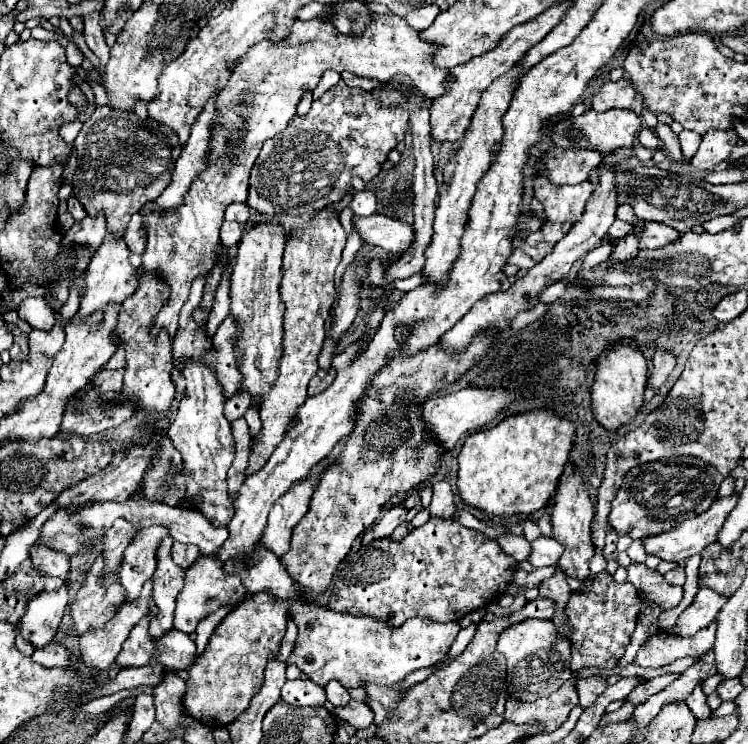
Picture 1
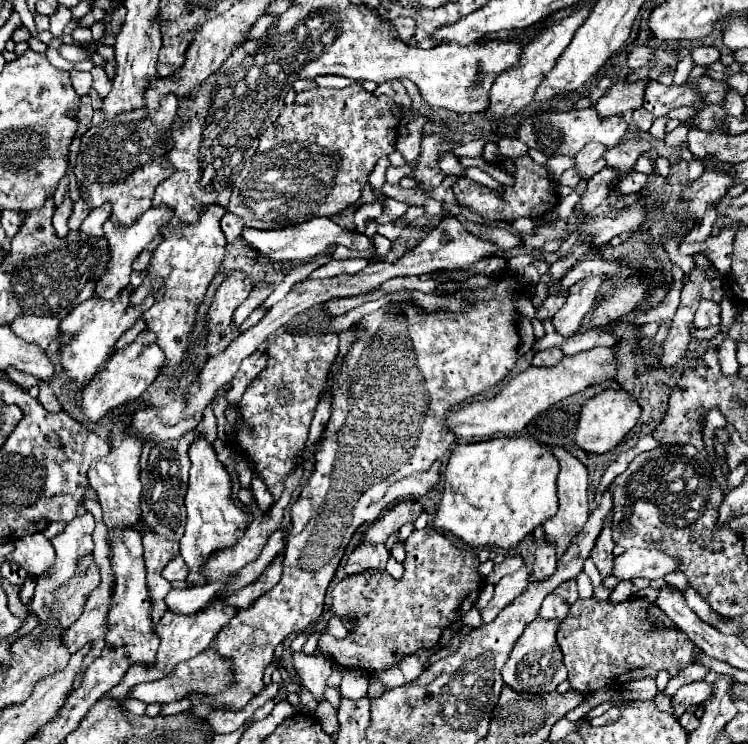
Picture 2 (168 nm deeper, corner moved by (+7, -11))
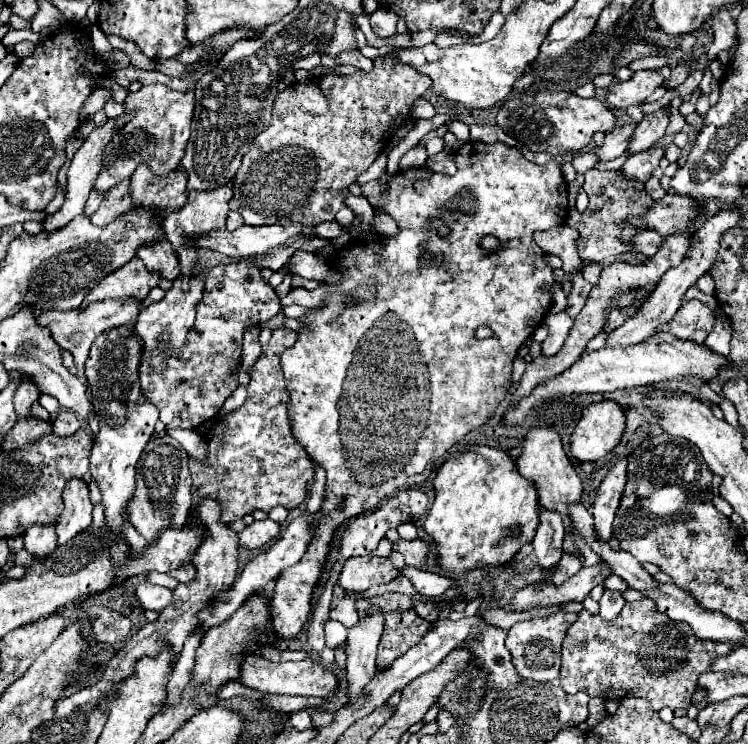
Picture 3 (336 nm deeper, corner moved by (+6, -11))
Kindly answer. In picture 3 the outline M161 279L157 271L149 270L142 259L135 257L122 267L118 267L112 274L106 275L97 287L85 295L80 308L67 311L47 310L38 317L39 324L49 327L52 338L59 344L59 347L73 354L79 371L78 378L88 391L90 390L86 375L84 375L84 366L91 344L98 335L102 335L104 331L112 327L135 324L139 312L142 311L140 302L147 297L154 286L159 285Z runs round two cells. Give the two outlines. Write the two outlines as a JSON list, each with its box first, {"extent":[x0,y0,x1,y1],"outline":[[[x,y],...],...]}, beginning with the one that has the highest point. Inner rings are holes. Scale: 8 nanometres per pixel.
[{"extent":[80,257,161,308],"outline":[[[135,257],[112,274],[106,275],[97,287],[85,295],[80,308],[104,299],[131,299],[141,302],[154,286],[159,285],[161,279],[157,271],[149,270],[142,259]]]},{"extent":[38,299,141,391],"outline":[[[104,299],[89,303],[87,307],[77,308],[67,311],[47,310],[38,317],[39,324],[49,327],[52,338],[59,344],[62,350],[66,350],[73,354],[74,362],[78,368],[78,378],[82,381],[88,391],[89,384],[87,383],[86,375],[84,375],[85,360],[93,341],[98,335],[102,335],[104,331],[112,327],[121,325],[133,325],[136,323],[139,312],[141,312],[141,303],[138,300],[117,300]]]}]

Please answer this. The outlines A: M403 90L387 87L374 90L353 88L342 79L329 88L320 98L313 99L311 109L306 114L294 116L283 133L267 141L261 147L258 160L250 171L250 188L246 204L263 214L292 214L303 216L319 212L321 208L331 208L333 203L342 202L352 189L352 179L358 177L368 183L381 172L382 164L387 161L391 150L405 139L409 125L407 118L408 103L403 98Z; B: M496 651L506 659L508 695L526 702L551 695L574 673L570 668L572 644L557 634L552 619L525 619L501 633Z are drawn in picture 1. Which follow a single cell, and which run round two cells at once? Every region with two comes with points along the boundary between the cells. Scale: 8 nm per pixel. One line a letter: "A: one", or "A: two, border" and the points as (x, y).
A: one
B: one

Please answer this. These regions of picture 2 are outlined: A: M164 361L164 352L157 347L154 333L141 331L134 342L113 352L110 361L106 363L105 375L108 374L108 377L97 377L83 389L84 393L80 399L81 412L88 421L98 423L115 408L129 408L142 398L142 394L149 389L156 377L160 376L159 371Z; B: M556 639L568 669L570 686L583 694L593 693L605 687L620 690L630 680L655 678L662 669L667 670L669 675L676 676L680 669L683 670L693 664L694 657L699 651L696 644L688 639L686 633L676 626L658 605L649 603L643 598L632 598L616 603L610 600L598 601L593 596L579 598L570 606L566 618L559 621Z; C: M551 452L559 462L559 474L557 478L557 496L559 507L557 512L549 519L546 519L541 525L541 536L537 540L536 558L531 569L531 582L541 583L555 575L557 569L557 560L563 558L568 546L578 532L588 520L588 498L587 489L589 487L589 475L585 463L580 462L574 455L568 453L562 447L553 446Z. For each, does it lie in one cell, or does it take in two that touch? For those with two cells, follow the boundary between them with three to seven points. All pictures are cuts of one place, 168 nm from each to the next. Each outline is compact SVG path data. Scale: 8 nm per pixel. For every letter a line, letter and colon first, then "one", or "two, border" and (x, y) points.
A: one
B: one
C: two, border (540, 536), (555, 551), (557, 559)

